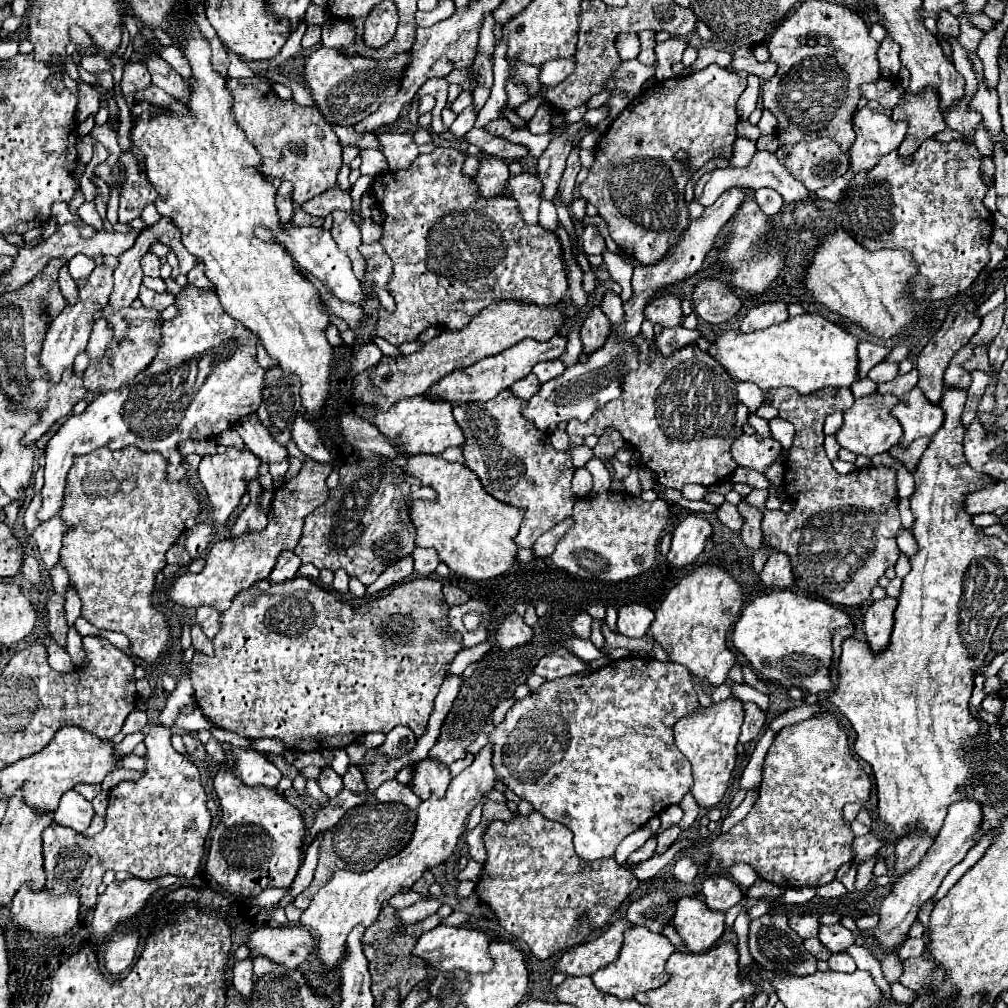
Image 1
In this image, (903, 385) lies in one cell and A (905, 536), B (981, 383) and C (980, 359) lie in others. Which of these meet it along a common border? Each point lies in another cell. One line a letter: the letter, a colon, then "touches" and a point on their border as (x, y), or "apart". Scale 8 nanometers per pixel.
A: apart
B: apart
C: apart

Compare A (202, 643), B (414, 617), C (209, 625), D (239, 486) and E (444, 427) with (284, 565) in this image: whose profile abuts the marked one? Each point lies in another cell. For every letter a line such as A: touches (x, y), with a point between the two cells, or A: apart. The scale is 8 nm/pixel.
A: apart
B: touches (284, 580)
C: apart
D: apart
E: apart

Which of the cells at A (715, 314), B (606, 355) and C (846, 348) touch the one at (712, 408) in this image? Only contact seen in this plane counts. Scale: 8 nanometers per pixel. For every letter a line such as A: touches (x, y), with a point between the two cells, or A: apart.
A: apart
B: touches (621, 387)
C: touches (721, 365)

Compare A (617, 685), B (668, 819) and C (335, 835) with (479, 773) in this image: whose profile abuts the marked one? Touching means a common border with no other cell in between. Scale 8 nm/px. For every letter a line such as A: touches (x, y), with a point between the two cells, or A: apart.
A: touches (492, 759)
B: apart
C: touches (364, 870)

